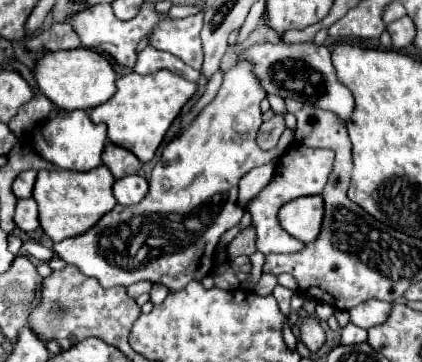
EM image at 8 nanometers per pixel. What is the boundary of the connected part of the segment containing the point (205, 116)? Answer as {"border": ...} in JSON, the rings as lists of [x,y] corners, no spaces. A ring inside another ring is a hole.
{"border":[[[237,61],[223,77],[223,85],[217,97],[199,113],[199,117],[181,131],[177,139],[173,139],[157,165],[153,167],[149,179],[149,191],[145,199],[137,205],[125,207],[115,205],[109,213],[105,213],[95,227],[89,231],[63,239],[53,245],[53,251],[69,265],[75,265],[85,275],[99,279],[103,287],[123,285],[129,287],[139,281],[161,283],[169,291],[183,289],[189,281],[199,281],[211,273],[215,267],[215,247],[219,237],[231,227],[241,223],[243,209],[237,205],[237,183],[239,179],[257,165],[271,163],[283,151],[263,151],[255,143],[257,129],[261,127],[261,109],[259,103],[265,99],[265,89],[255,75],[255,65],[251,61]]]}

